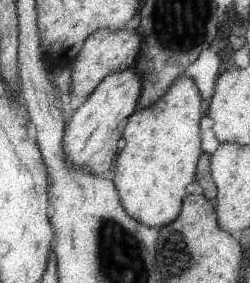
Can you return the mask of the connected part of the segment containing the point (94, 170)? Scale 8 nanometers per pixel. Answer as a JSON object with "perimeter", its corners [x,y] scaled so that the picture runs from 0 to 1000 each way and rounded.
{"perimeter":[[[540,244],[456,254],[416,279],[264,431],[256,527],[264,527],[268,565],[312,587],[320,601],[348,601],[392,625],[448,601],[448,569],[464,562],[464,534],[472,534],[472,491],[488,484],[472,470],[472,442],[480,428],[496,428],[504,413],[520,417],[552,392],[568,314],[572,297]]]}

